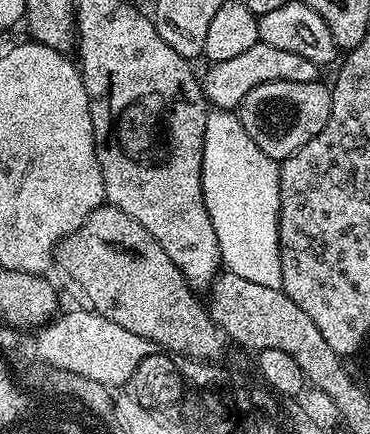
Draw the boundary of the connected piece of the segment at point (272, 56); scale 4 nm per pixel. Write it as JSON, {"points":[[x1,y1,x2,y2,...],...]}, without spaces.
{"points":[[260,42,231,57,231,61,219,61,208,69,210,71,203,75,205,98,214,108,223,111,233,111,240,107,243,97,247,97,247,93,251,93,255,85,263,85,276,79,308,83,318,82,319,79,319,64,315,61,307,61,307,57,298,57,295,53,286,53,284,49,274,49,271,45,263,45]]}

